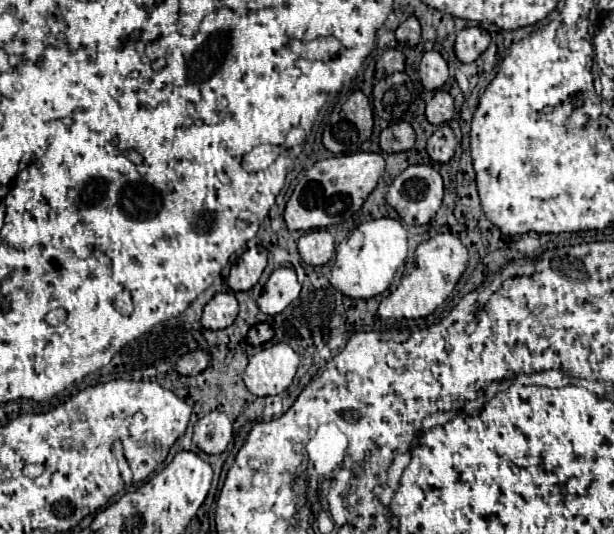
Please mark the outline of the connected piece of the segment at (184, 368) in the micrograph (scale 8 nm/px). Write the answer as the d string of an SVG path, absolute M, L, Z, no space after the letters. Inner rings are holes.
M190 351L186 355L182 355L176 363L176 371L180 375L200 375L210 363L208 353L204 351Z

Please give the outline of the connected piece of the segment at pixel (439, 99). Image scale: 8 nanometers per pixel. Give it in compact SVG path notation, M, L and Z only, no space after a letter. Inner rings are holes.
M438 91L426 105L426 119L432 125L444 125L454 115L454 99L448 91Z

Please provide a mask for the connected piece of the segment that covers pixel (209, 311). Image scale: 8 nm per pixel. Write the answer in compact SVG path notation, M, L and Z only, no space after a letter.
M216 293L204 307L202 325L206 329L226 329L238 315L238 301L232 293Z

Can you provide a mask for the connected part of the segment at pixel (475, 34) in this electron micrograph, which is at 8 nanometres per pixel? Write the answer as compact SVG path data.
M466 27L456 35L454 49L456 49L456 57L462 63L472 63L486 51L488 45L490 45L490 35L486 29Z

